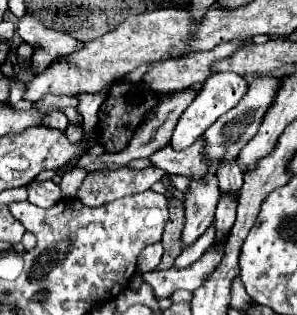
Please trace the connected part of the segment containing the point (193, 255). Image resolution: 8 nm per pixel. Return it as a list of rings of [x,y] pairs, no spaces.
[[[213,220],[211,226],[196,242],[182,250],[182,253],[175,259],[174,267],[179,269],[185,268],[197,261],[203,255],[203,252],[213,243],[215,232],[215,220]]]

